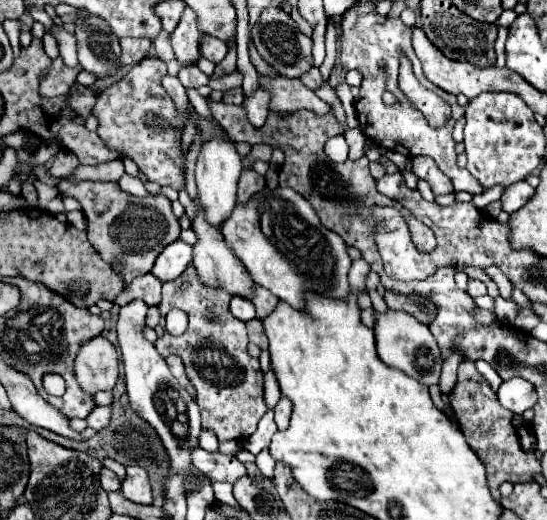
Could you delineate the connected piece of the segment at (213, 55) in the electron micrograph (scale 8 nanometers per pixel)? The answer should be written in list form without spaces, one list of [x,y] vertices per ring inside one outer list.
[[[205,37],[201,43],[199,43],[199,51],[205,59],[213,61],[213,63],[219,63],[225,55],[227,55],[227,45],[215,37]]]

